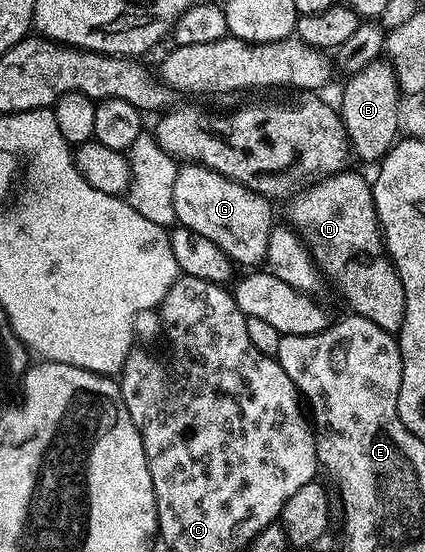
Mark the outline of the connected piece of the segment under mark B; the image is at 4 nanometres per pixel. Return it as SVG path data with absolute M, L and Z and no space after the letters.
M380 59L361 67L361 71L346 78L341 116L354 154L363 161L378 163L395 144L399 133L399 97L401 90L395 68L390 61Z

